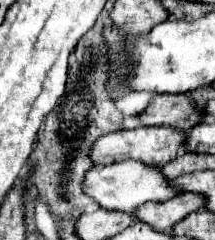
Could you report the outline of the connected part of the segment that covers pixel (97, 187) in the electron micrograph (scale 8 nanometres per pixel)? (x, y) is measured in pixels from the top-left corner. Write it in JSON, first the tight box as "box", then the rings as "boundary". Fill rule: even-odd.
{"box":[83,160,177,212],"boundary":[[[137,160],[113,162],[109,166],[93,166],[83,178],[83,190],[101,208],[117,212],[133,212],[137,206],[145,202],[163,202],[177,196],[177,192],[169,186],[169,180],[161,174],[161,168],[145,166],[143,162]]]}

